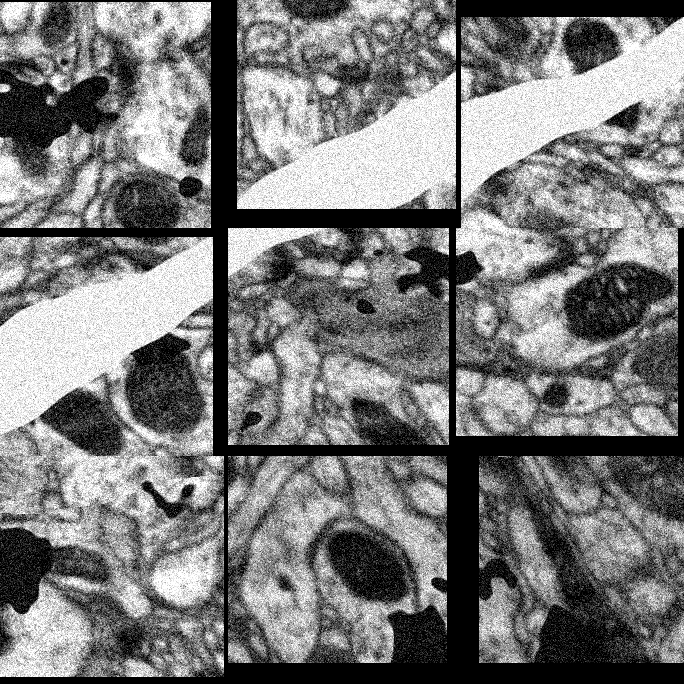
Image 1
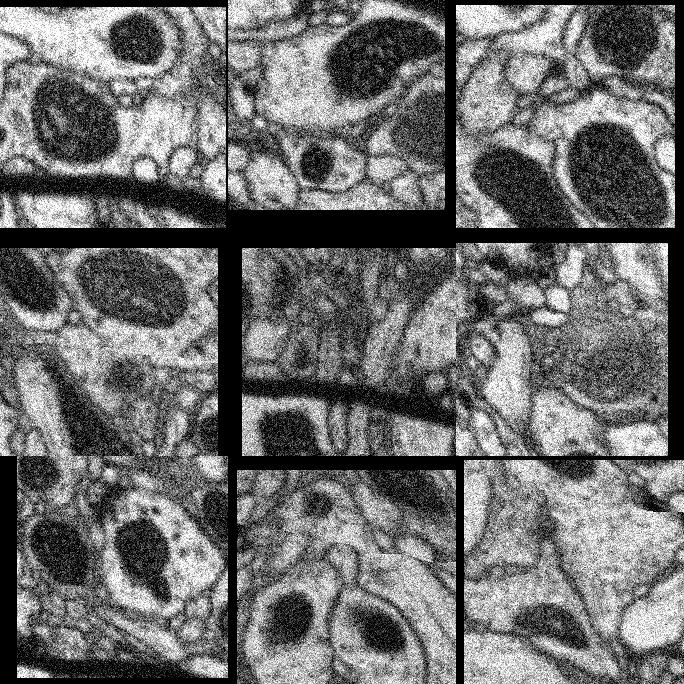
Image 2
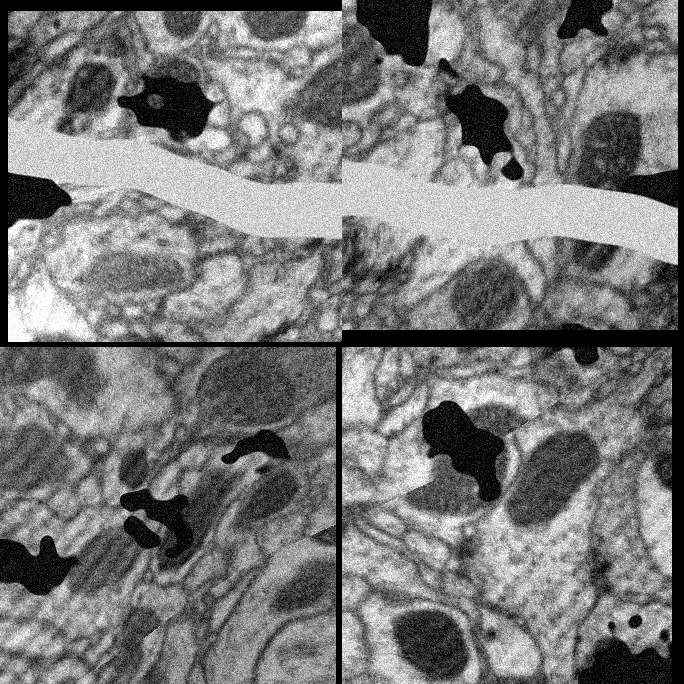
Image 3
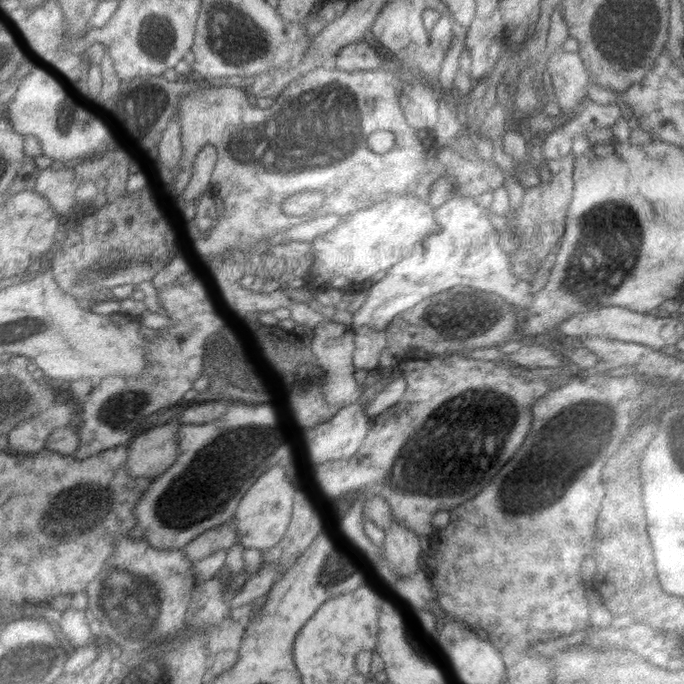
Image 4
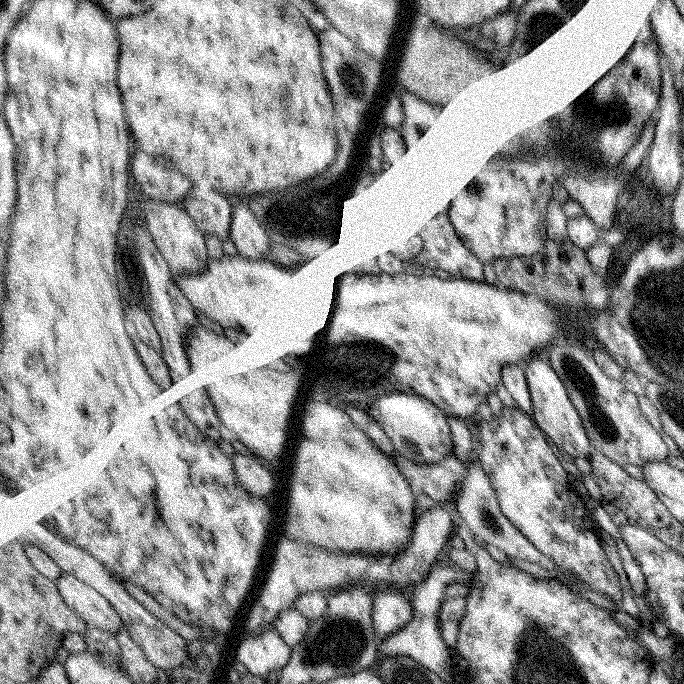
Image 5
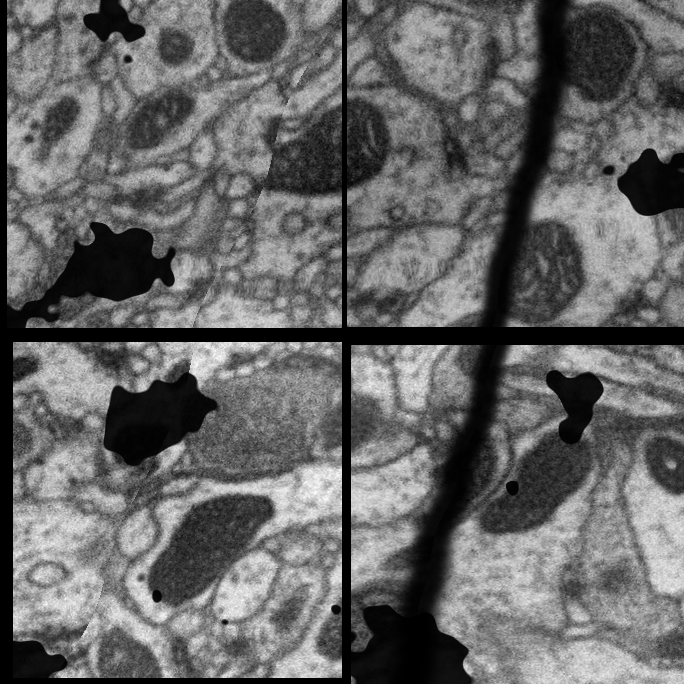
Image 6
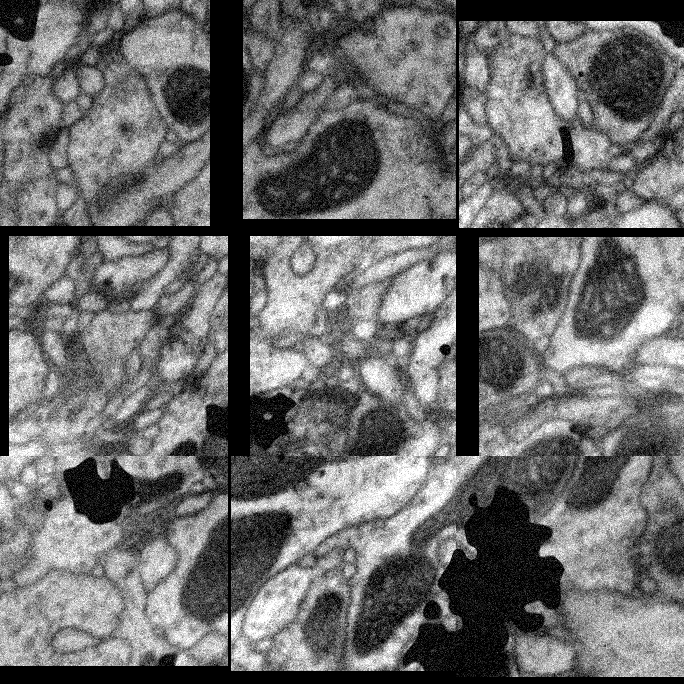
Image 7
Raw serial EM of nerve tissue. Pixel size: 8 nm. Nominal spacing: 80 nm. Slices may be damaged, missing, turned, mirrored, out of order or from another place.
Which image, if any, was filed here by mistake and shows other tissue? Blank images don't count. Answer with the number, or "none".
5

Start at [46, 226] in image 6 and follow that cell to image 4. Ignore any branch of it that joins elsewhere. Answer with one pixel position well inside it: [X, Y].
[59, 186]

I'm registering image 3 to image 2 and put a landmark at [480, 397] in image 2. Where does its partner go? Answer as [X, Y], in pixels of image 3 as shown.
[380, 426]

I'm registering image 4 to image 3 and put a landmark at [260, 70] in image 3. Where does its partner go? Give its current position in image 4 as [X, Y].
[226, 101]

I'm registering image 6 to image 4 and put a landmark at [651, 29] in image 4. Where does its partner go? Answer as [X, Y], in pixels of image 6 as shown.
[623, 58]

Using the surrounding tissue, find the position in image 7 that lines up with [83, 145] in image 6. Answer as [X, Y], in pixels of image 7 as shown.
[72, 243]

